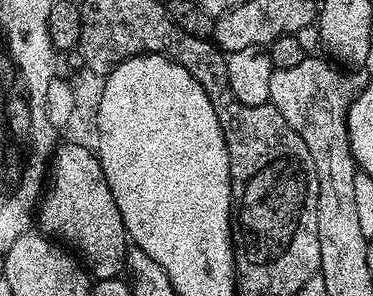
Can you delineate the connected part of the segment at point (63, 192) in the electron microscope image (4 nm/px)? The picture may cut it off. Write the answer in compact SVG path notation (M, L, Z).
M60 143L56 147L49 165L49 183L37 205L37 228L42 235L70 249L95 280L114 280L124 271L129 247L125 222L117 202L113 202L113 190L105 182L105 170L101 170L98 155L83 144Z

